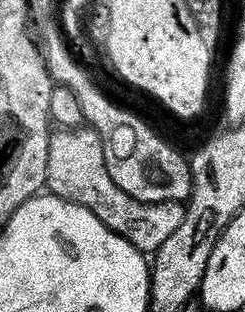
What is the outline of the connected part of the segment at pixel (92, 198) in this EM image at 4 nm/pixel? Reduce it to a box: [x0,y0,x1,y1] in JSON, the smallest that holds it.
[45,127,186,255]

